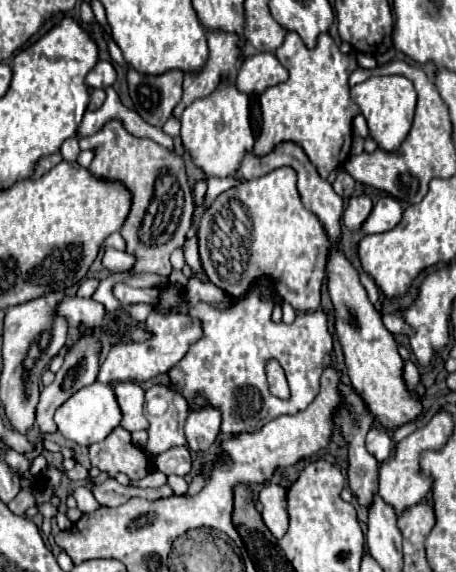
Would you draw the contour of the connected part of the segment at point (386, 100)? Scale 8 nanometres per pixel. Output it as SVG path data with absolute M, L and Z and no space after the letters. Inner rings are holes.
M401 74L391 76L371 76L365 82L351 88L351 98L357 102L361 114L367 120L369 136L383 148L383 150L395 150L401 146L405 136L411 130L413 114L415 114L415 100L417 92L413 88L413 82Z

